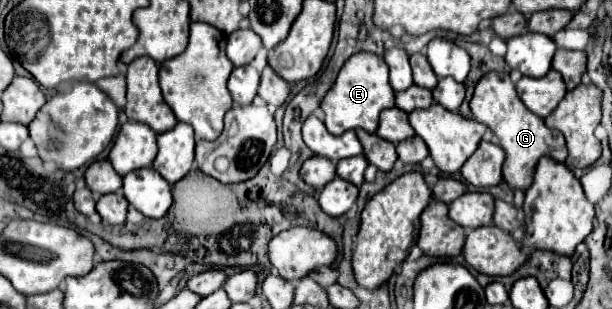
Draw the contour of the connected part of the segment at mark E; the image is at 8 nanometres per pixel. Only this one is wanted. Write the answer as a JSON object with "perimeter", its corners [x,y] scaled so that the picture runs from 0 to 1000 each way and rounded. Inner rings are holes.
{"perimeter":[[[578,175],[556,227],[542,291],[529,311],[523,350],[529,362],[529,401],[539,434],[559,434],[582,421],[585,408],[598,427],[614,427],[618,375],[624,356],[644,343],[644,291],[634,265],[634,207],[614,175]]]}

